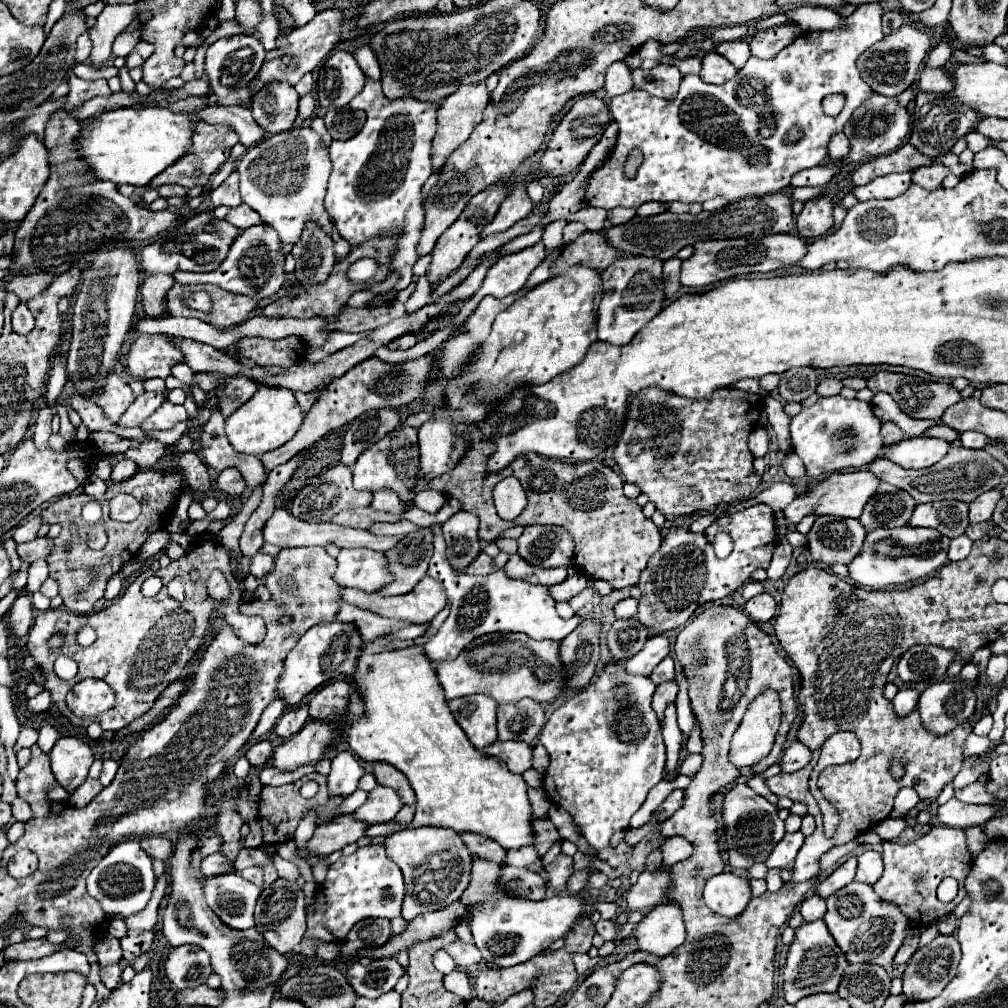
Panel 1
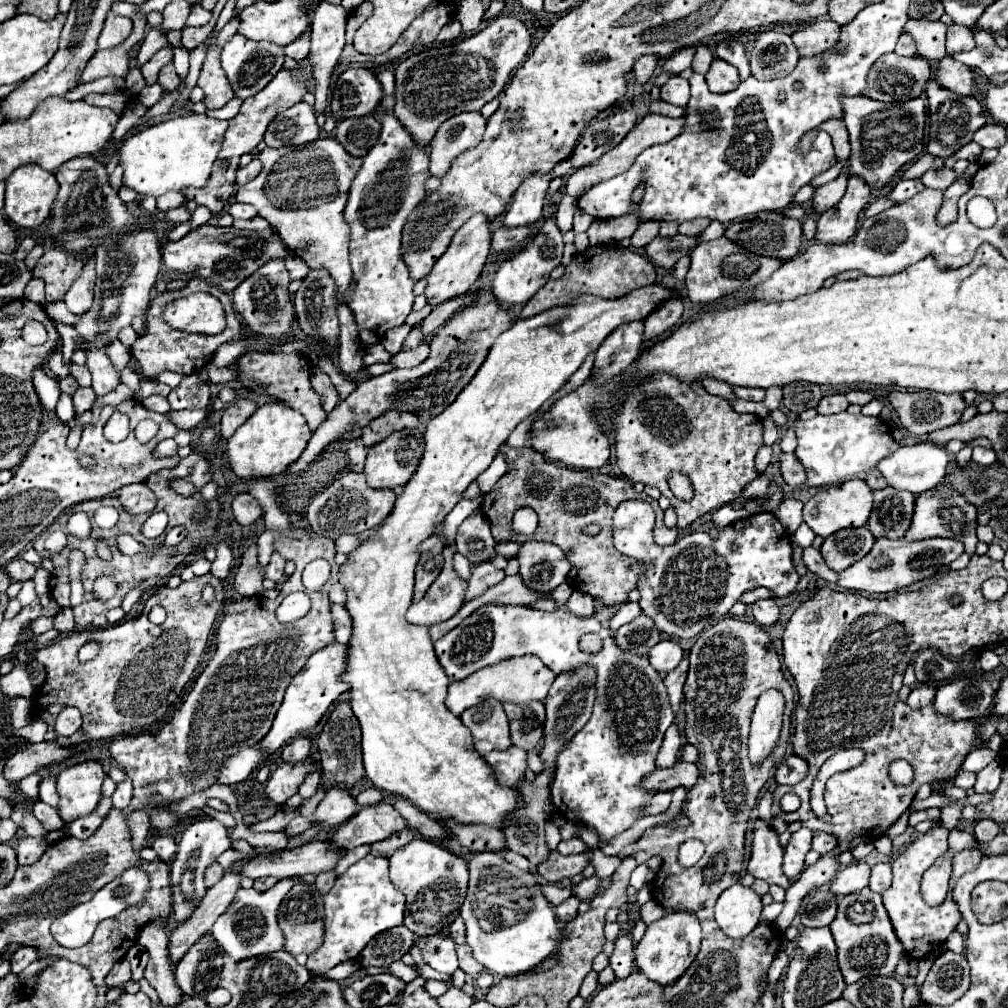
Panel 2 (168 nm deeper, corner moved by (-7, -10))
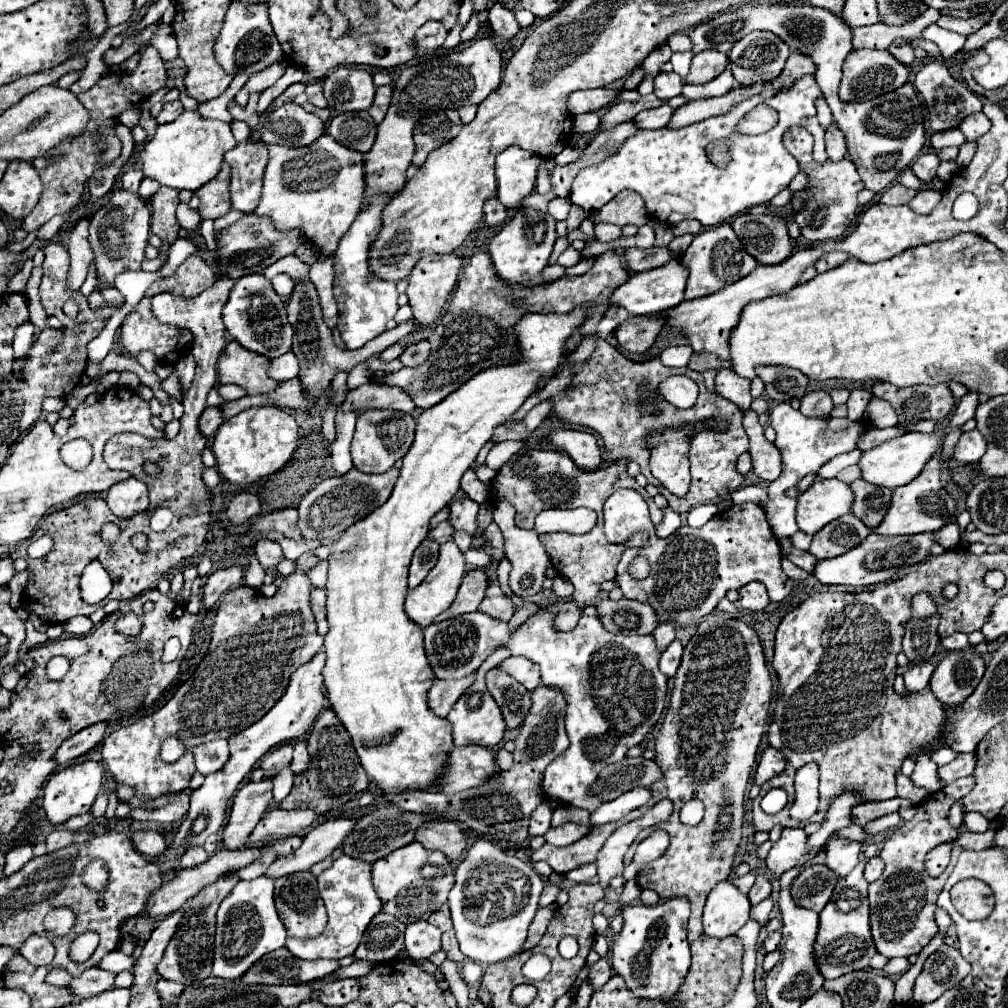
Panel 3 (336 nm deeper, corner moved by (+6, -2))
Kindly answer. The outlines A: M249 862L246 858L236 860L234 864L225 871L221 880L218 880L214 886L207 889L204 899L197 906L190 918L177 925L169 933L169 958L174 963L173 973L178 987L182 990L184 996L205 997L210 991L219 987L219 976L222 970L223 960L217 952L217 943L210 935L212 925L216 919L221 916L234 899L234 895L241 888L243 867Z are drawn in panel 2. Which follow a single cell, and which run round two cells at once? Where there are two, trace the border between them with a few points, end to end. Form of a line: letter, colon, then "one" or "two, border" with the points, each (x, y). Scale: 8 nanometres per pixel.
A: two, border (209, 933), (203, 934), (174, 964)

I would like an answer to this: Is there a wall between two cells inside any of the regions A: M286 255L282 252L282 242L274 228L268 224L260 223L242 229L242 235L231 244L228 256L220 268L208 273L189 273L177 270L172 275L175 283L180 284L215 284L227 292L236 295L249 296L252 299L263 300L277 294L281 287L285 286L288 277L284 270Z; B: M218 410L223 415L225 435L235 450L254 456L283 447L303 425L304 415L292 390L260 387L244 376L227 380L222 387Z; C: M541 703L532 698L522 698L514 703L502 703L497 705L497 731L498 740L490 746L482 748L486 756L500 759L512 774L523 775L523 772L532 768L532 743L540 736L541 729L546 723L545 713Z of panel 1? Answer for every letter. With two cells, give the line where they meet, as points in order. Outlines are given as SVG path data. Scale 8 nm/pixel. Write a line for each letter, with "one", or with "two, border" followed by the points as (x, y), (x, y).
A: one
B: two, border (258, 386), (252, 395), (226, 419)
C: two, border (498, 739), (503, 741), (520, 740), (530, 744)

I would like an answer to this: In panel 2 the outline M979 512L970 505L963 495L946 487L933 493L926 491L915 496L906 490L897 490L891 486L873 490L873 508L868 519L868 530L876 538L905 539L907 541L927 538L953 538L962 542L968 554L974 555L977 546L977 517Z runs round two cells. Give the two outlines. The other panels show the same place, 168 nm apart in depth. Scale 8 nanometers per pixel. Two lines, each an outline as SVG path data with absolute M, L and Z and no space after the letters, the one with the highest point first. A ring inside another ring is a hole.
M891 486L873 490L873 508L868 519L868 530L876 538L904 539L910 528L915 494Z
M946 487L937 493L926 491L923 494L919 494L916 498L914 515L912 515L910 528L906 532L904 539L915 541L935 537L953 538L953 540L962 542L968 554L974 555L977 542L979 542L976 533L977 527L979 526L977 523L978 515L977 508L970 505L963 498L963 495L957 494L950 487Z

